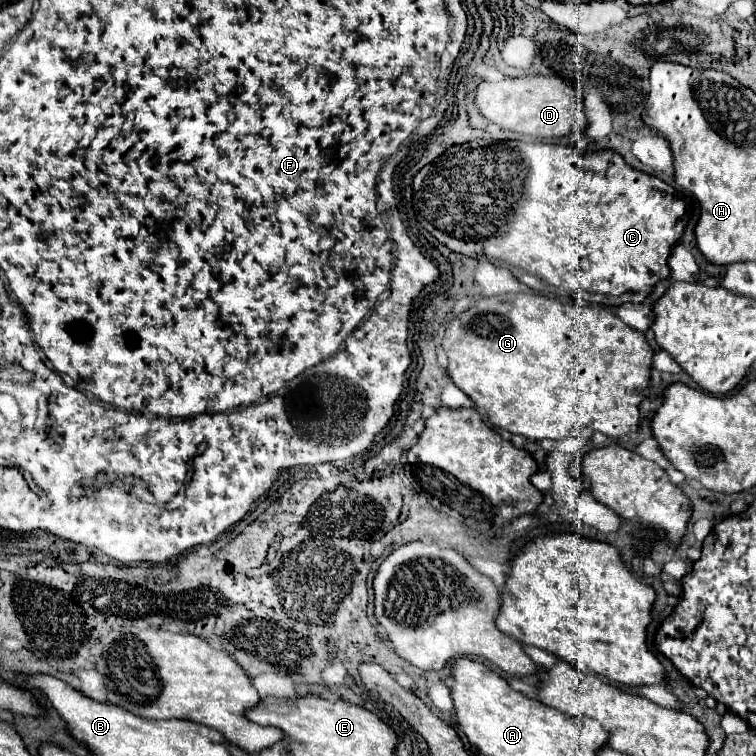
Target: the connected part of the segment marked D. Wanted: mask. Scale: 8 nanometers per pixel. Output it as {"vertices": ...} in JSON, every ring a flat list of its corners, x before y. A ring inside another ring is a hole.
{"vertices":[[525,76,505,78,499,82,481,82,477,88,477,106,493,124,533,138,561,138,573,132,587,132,583,94,557,76]]}

